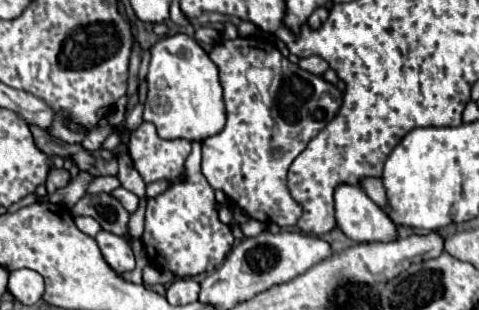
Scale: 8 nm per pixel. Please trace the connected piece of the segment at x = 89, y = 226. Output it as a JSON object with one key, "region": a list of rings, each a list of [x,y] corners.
{"region":[[[77,216],[74,217],[75,224],[84,233],[95,237],[101,230],[100,224],[91,217]]]}

